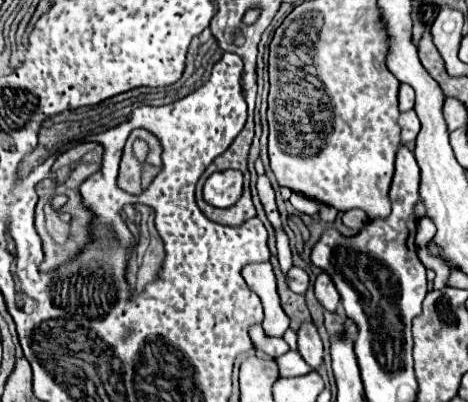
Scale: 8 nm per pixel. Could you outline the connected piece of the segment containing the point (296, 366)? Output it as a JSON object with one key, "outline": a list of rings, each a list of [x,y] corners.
{"outline":[[[298,351],[284,353],[282,357],[276,359],[276,363],[278,363],[280,377],[298,377],[312,371],[312,367],[308,367],[308,363],[298,355]]]}

